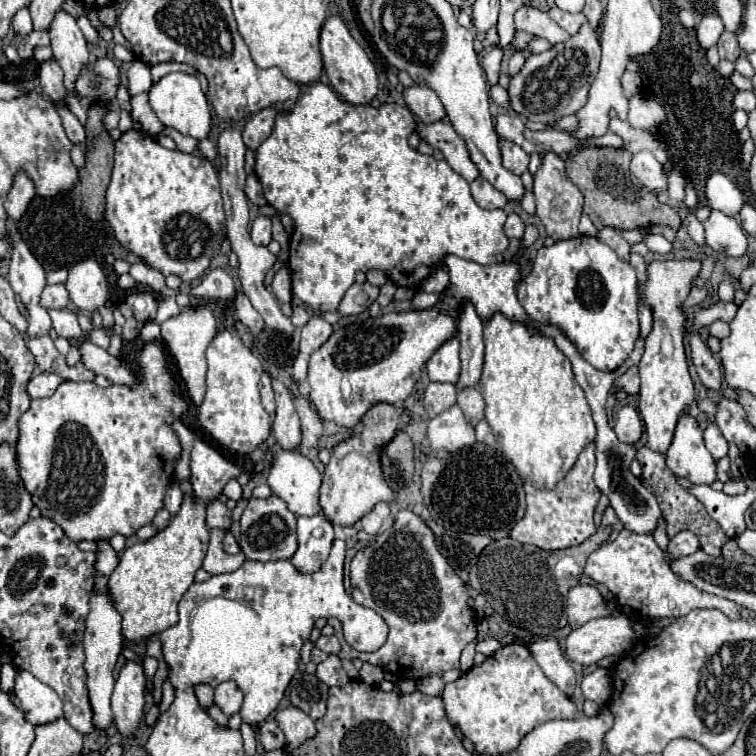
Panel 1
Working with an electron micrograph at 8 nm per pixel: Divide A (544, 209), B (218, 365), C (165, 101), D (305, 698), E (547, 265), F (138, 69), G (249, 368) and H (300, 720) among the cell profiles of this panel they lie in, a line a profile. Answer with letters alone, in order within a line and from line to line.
A
B G
C
D
E
F
H

